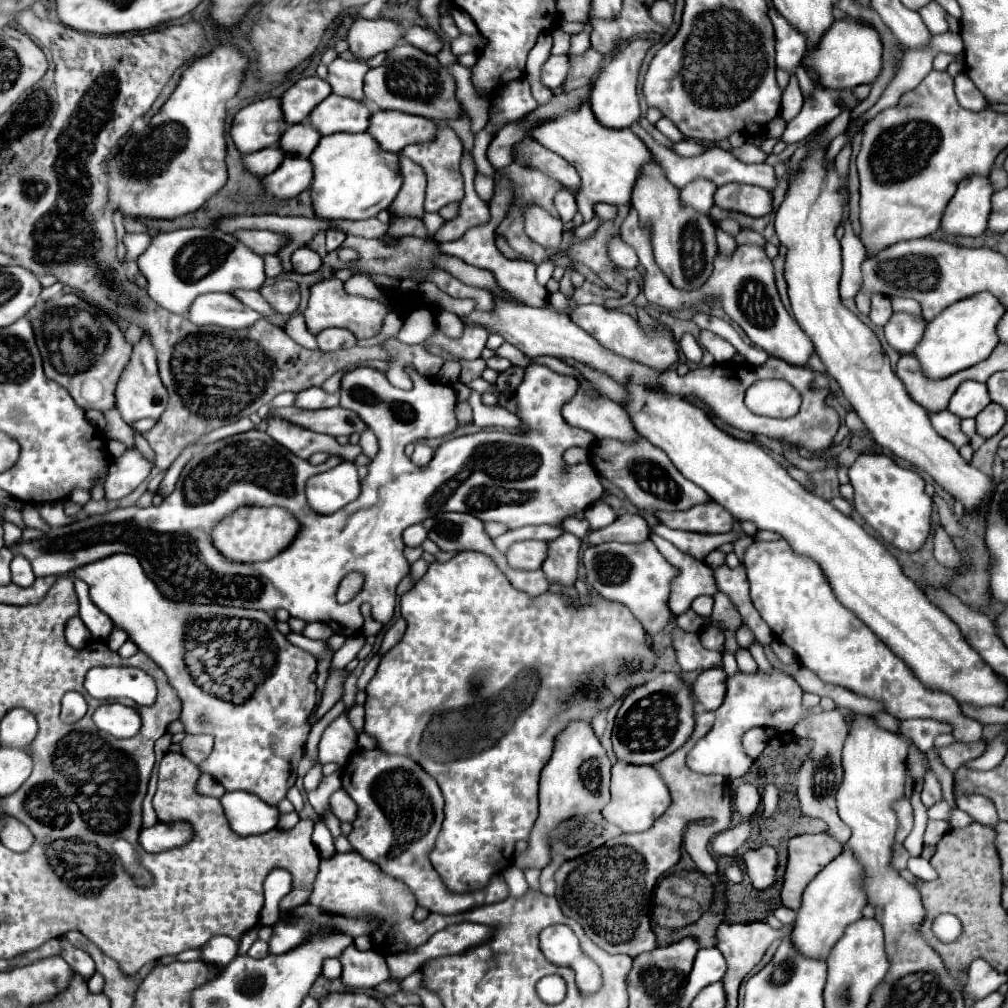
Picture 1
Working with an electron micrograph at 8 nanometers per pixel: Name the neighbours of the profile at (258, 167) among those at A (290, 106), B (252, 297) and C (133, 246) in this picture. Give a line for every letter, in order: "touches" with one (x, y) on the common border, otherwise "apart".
A: apart
B: apart
C: apart

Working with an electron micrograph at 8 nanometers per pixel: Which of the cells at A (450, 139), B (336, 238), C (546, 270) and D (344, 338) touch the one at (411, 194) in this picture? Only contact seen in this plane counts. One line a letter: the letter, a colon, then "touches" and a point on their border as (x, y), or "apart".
A: touches (424, 175)
B: apart
C: apart
D: apart

